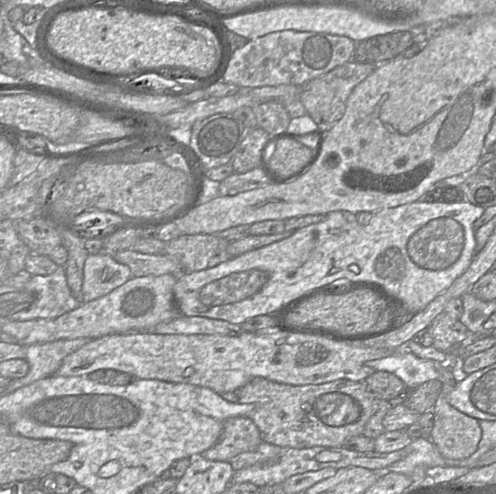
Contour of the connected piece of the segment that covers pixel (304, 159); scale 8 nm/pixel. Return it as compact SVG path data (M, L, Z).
M288 138L280 139L275 144L269 158L269 166L276 174L290 177L300 172L313 158L309 146Z

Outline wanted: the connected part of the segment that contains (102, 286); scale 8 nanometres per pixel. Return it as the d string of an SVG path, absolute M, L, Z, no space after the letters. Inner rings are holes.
M109 253L89 254L83 268L82 302L98 299L132 278L128 266L117 262Z

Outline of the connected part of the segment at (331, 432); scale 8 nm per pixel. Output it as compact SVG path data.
M256 377L234 392L239 398L239 403L255 404L250 418L259 429L262 440L280 447L344 447L351 438L363 434L366 423L374 413L374 397L367 390L364 381L343 379L322 384L289 385Z

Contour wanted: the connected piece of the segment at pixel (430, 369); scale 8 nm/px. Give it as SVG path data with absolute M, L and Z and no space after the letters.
M403 347L395 349L391 356L365 362L366 366L375 371L393 373L410 389L415 389L430 380L439 379L437 364L440 363L419 358Z

